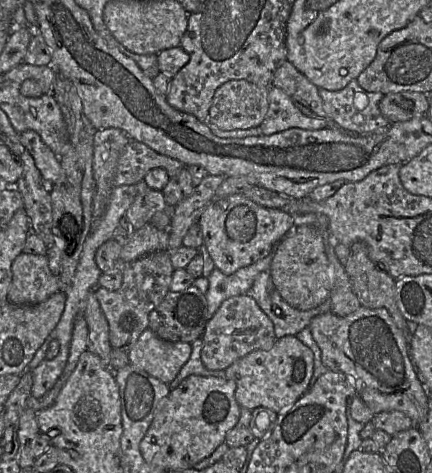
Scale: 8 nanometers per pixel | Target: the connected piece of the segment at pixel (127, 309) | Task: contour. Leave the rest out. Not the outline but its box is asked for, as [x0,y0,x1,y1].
[94,251,174,352]

